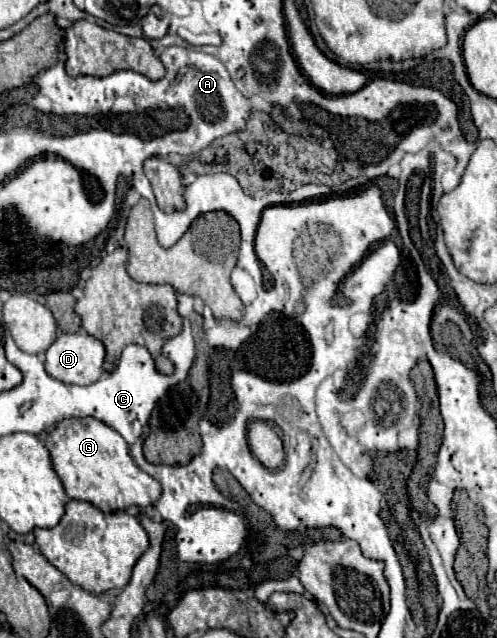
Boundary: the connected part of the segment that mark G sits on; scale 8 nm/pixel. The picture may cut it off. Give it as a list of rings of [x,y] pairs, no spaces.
[[[64,420],[50,432],[46,446],[68,498],[90,502],[104,514],[128,510],[130,506],[144,510],[156,504],[162,494],[162,486],[134,464],[122,436],[112,428],[106,428],[100,420]]]

